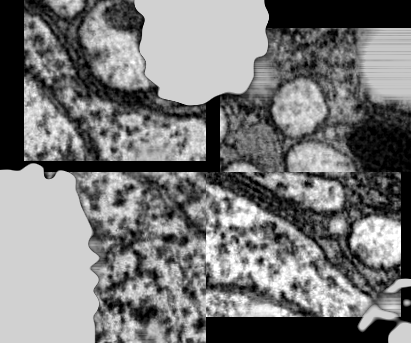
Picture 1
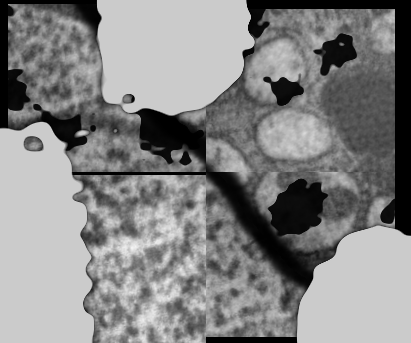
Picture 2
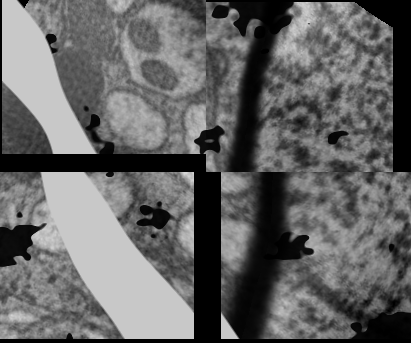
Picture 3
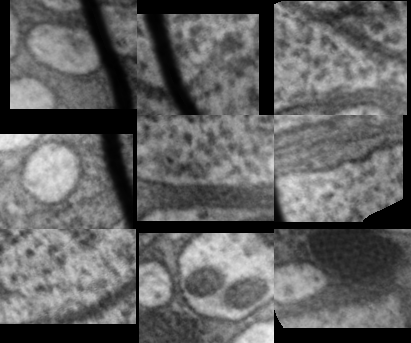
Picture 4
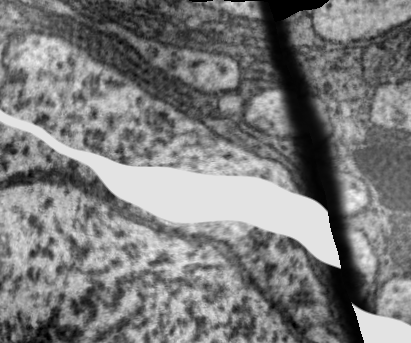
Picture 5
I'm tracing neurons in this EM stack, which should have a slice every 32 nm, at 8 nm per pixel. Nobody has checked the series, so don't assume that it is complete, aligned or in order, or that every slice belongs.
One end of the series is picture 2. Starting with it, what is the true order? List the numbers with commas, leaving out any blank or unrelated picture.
2, 3, 4, 1, 5

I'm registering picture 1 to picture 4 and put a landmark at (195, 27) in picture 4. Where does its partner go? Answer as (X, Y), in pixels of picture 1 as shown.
(119, 287)

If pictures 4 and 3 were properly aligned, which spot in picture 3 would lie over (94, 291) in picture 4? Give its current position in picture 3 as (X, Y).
(341, 285)

